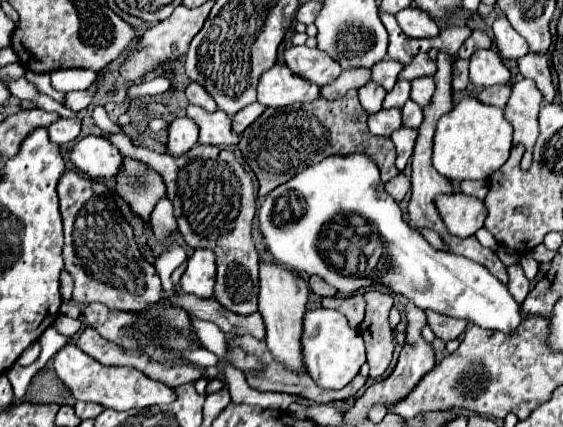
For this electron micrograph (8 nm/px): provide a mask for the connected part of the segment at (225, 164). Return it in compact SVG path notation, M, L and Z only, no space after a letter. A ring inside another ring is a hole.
M106 133L123 156L147 162L161 174L167 186L169 200L175 206L175 218L185 244L191 248L211 248L217 256L217 284L215 300L235 314L251 314L257 310L259 294L259 256L251 240L251 226L255 218L255 196L251 176L243 170L233 152L217 146L193 146L185 156L173 158L157 154L147 148L134 147L122 133Z

